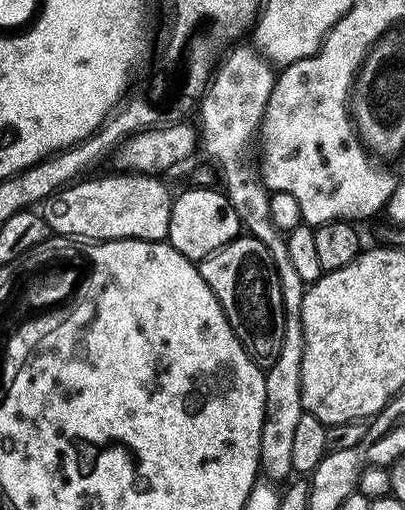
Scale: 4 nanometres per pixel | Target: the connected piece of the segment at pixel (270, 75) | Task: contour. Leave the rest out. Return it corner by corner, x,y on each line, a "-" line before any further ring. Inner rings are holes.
235,45
230,48
227,60
214,72
209,86
197,107
197,130
201,140
202,154
207,154
207,159
212,163
210,166
223,177
222,190
227,196
227,200
233,205
237,213
242,230
250,238
261,241
265,249
273,257
275,267
279,271
279,280
281,281
281,297
283,298
283,308
285,309
285,341
281,345
281,357
277,357
277,365
266,368
265,374
265,425
261,429
261,461
259,462
262,474
268,480
280,481
279,479
290,480
293,475
293,444
297,424
301,422
304,415
303,394
301,393
301,365
305,359
305,331
303,329
303,302
307,296
308,284
301,281
293,261
289,258
289,249
284,232
273,225
273,213
269,213
272,192
268,191
263,184
260,170
257,168
251,157
251,153
256,152
251,142
260,138
263,129
263,118
267,112
269,101
273,97
273,89
277,78
277,71
272,64
268,63
254,46
243,47
244,45

